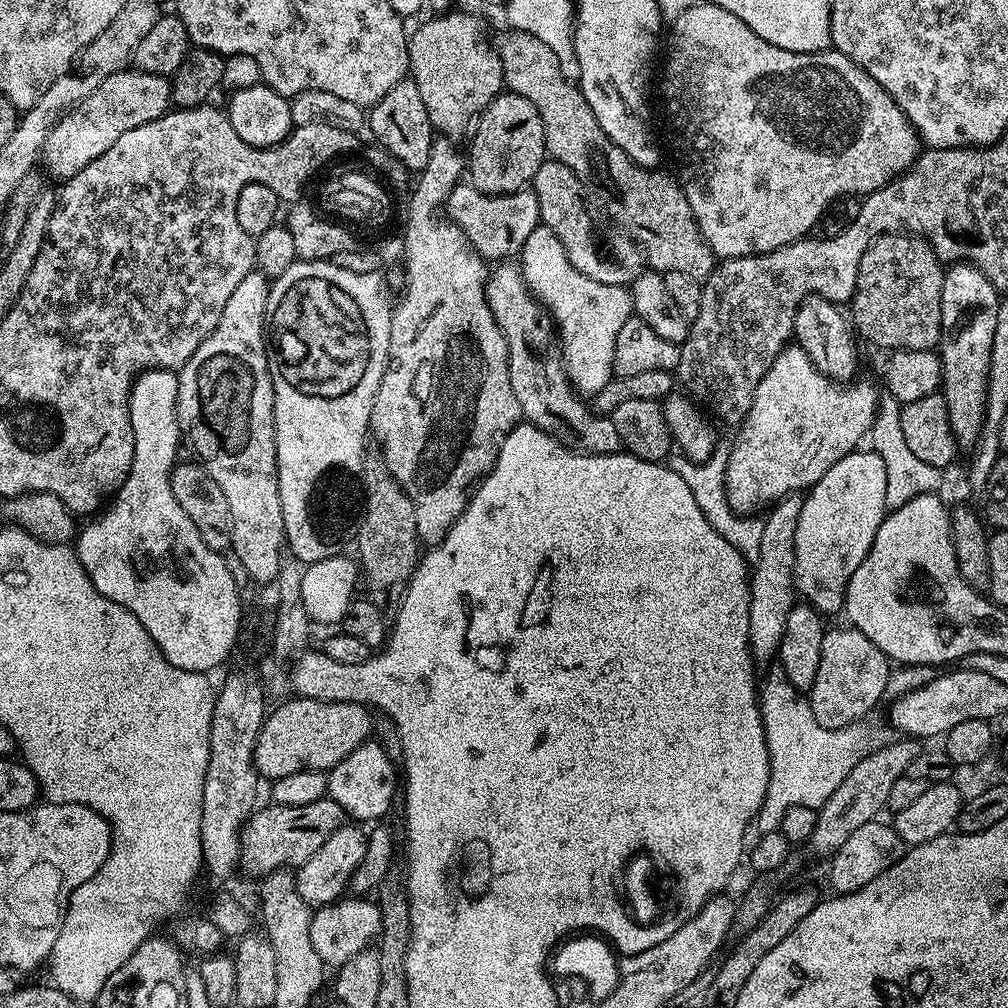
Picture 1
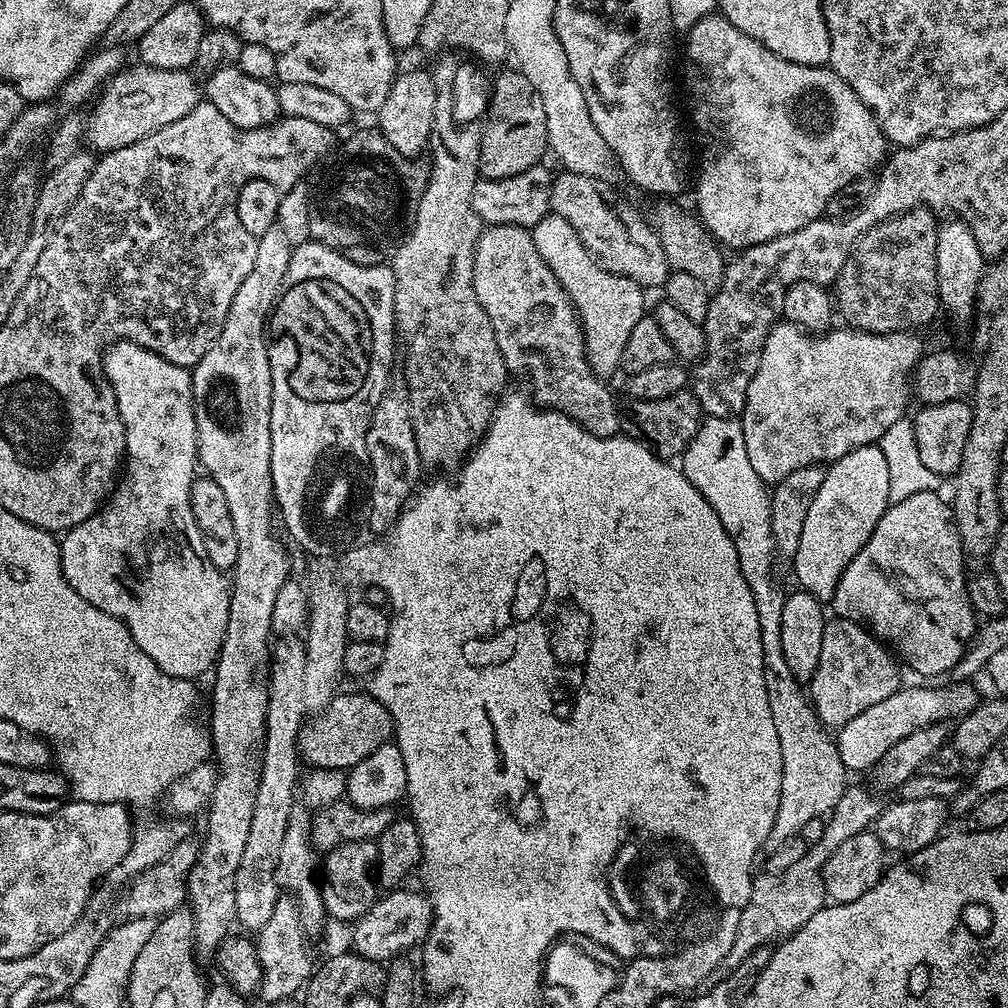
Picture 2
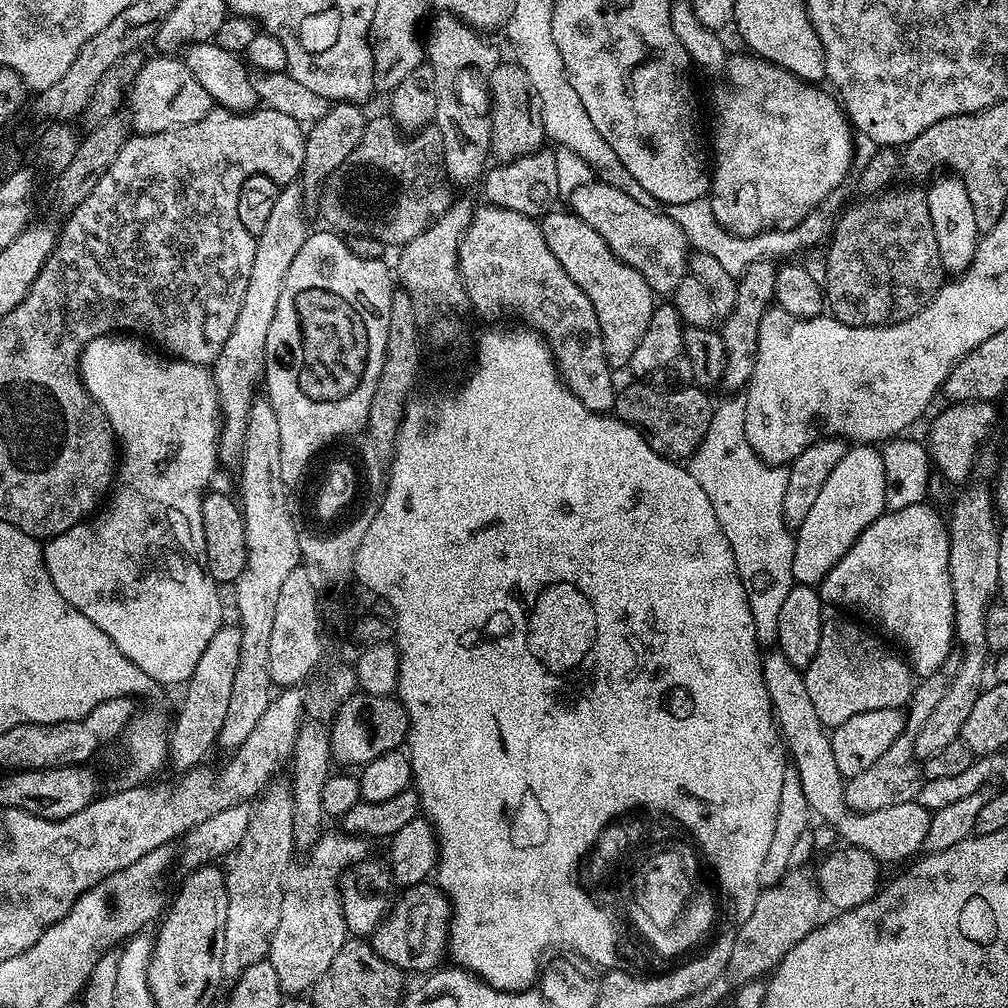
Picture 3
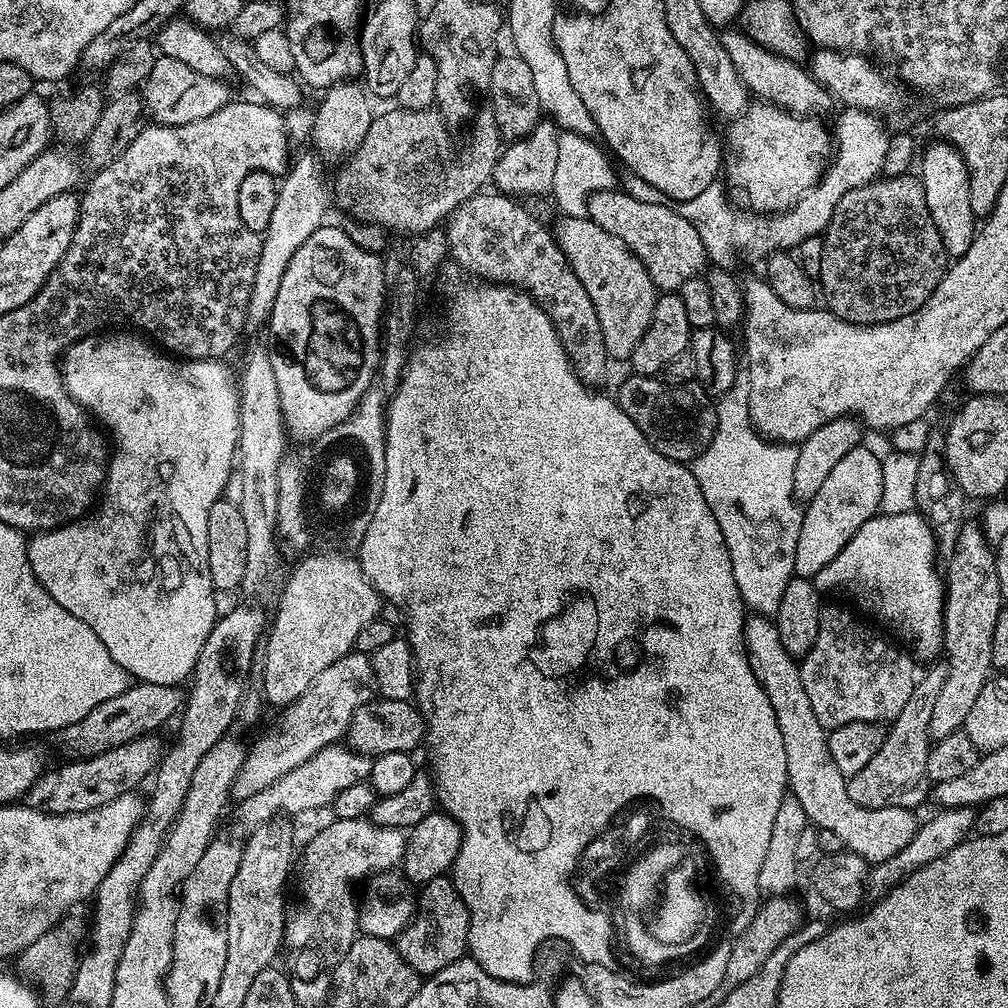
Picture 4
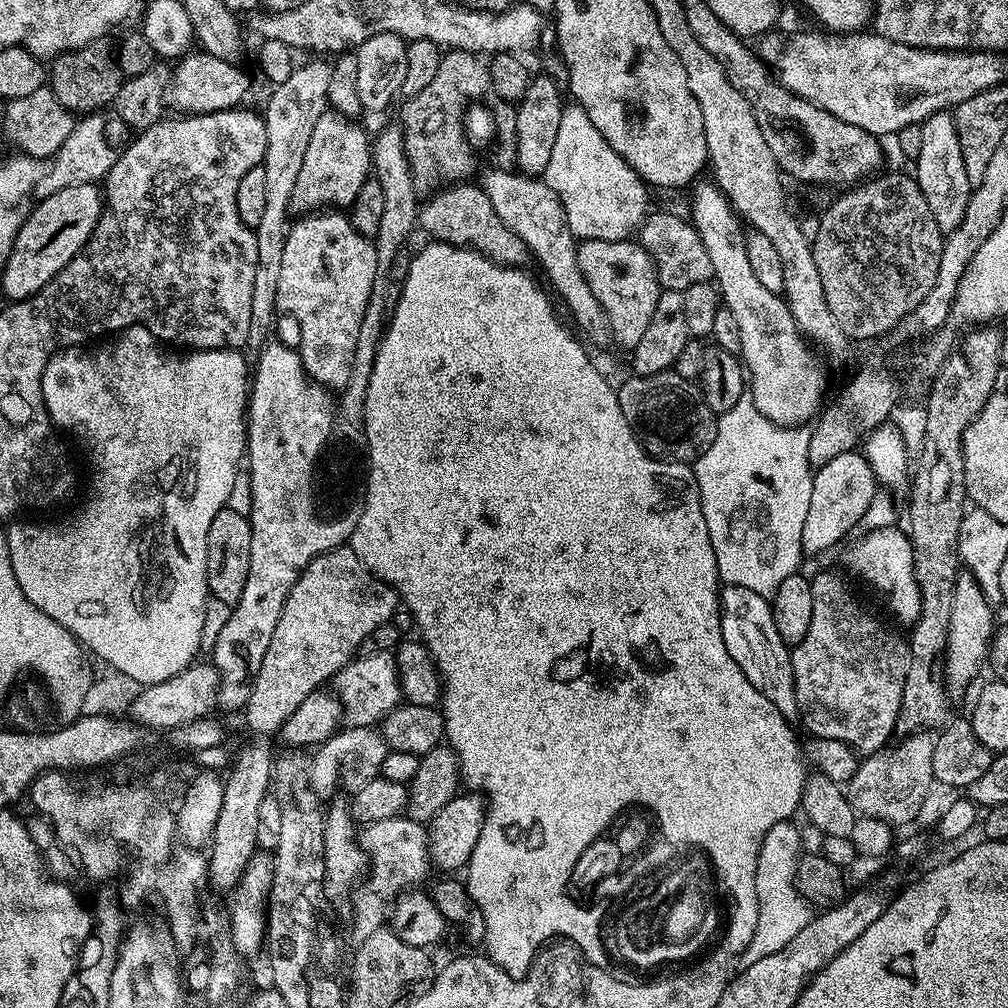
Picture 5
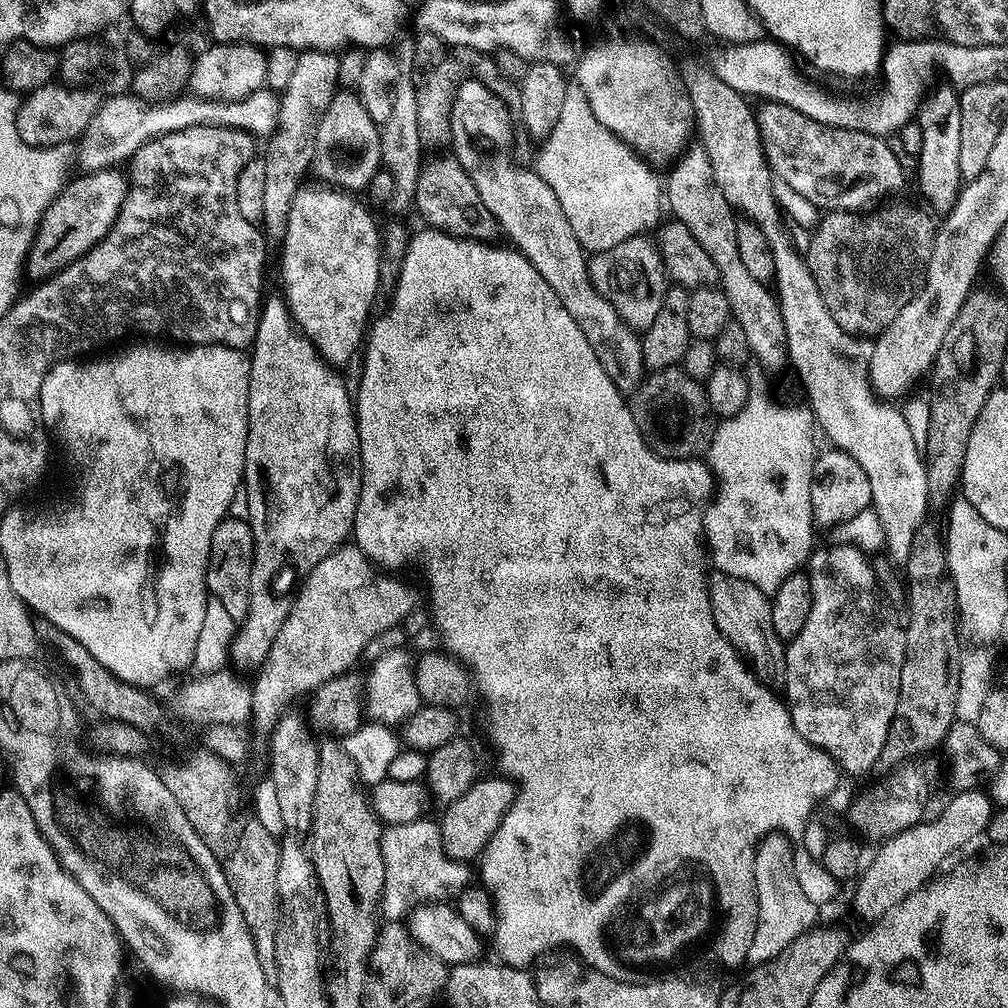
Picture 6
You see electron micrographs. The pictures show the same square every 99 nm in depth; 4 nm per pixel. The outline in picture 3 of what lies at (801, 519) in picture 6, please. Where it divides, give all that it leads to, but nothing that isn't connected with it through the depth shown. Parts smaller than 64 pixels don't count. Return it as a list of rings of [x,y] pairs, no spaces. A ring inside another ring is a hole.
[[[728,394],[721,404],[717,403],[713,407],[706,438],[702,438],[696,453],[687,461],[686,467],[694,482],[702,486],[706,498],[710,498],[710,506],[714,506],[714,515],[718,517],[718,526],[722,526],[722,534],[726,534],[726,542],[730,542],[730,550],[734,550],[734,562],[738,566],[740,581],[748,595],[756,638],[761,642],[767,640],[772,642],[778,634],[778,614],[782,610],[782,602],[786,602],[786,594],[790,594],[794,586],[792,567],[796,538],[793,529],[784,521],[782,510],[782,502],[786,498],[788,470],[787,467],[778,464],[766,463],[752,449],[746,438],[745,422],[746,402],[743,395]]]

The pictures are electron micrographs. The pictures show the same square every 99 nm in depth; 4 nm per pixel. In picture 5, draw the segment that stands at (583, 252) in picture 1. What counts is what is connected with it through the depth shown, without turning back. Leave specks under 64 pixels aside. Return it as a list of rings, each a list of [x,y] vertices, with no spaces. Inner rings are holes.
[[[653,211],[647,215],[638,229],[638,243],[656,265],[656,276],[661,289],[669,292],[685,292],[690,286],[707,284],[713,279],[710,254],[702,246],[702,238],[687,219],[672,212]]]

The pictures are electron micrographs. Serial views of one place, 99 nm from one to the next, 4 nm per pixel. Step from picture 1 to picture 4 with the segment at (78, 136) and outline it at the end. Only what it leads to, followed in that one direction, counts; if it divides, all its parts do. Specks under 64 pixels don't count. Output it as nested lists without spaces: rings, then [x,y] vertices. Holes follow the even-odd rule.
[[[157,55],[154,70],[150,70],[148,79],[142,85],[142,99],[155,123],[198,122],[198,118],[207,118],[230,103],[228,88],[224,83],[219,76],[207,76],[198,74],[198,70],[190,70],[190,66],[178,62],[178,58]]]

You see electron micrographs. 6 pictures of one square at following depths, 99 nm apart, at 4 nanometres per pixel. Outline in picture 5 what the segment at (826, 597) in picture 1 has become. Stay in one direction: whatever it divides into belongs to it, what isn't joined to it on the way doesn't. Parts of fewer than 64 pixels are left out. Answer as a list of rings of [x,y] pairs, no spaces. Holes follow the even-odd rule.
[[[859,451],[838,454],[826,466],[815,469],[810,494],[810,514],[802,525],[802,546],[805,553],[824,552],[832,548],[848,531],[859,525],[872,499],[876,497],[878,481],[868,465],[868,459]]]

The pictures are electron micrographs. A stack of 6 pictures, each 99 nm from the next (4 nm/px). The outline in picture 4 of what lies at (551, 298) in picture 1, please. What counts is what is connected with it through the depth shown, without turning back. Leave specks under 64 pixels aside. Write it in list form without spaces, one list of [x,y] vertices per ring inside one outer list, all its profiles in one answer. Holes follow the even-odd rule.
[[[561,215],[559,219],[556,228],[554,227],[556,244],[564,251],[574,274],[578,274],[578,282],[586,286],[590,302],[594,302],[609,357],[613,361],[627,361],[634,354],[634,346],[642,342],[646,326],[650,326],[658,289],[654,286],[650,274],[646,274],[646,266],[642,266],[642,262],[629,250],[626,242],[622,242],[622,238],[606,234],[606,230],[589,220],[587,215]]]

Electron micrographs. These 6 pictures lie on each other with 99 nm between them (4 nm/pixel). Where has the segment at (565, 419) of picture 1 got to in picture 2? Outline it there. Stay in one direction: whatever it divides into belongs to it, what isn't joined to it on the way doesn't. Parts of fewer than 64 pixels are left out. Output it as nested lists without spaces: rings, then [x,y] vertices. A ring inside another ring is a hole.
[[[489,224],[483,229],[474,250],[474,294],[494,326],[494,338],[509,373],[528,376],[532,383],[530,396],[541,409],[560,412],[595,436],[614,436],[622,428],[622,412],[601,377],[592,373],[580,316],[566,290],[554,278],[554,272],[534,250],[534,238],[527,228],[509,224]]]

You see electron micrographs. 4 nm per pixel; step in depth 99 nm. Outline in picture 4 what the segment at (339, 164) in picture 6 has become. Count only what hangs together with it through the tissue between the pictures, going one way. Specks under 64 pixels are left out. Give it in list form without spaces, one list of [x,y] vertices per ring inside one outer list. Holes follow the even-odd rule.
[[[307,150],[300,157],[291,161],[290,167],[283,173],[278,184],[278,202],[274,206],[274,214],[270,218],[270,226],[262,233],[264,240],[258,245],[258,270],[254,270],[254,286],[250,290],[248,318],[253,323],[263,323],[272,314],[274,298],[278,298],[278,286],[282,286],[282,274],[286,274],[286,266],[290,266],[290,258],[298,254],[298,246],[314,234],[325,223],[324,215],[328,212],[328,176],[324,173],[325,161],[315,151]]]

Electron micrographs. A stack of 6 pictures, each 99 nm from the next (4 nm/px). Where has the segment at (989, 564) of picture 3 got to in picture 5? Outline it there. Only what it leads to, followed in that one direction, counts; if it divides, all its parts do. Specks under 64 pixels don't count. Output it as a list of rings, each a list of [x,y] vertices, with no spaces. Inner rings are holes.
[[[967,572],[956,576],[953,605],[950,612],[950,629],[947,634],[944,677],[949,697],[962,695],[973,682],[981,666],[984,666],[991,640],[995,633],[996,622],[992,620],[991,603],[982,594],[977,580]]]

